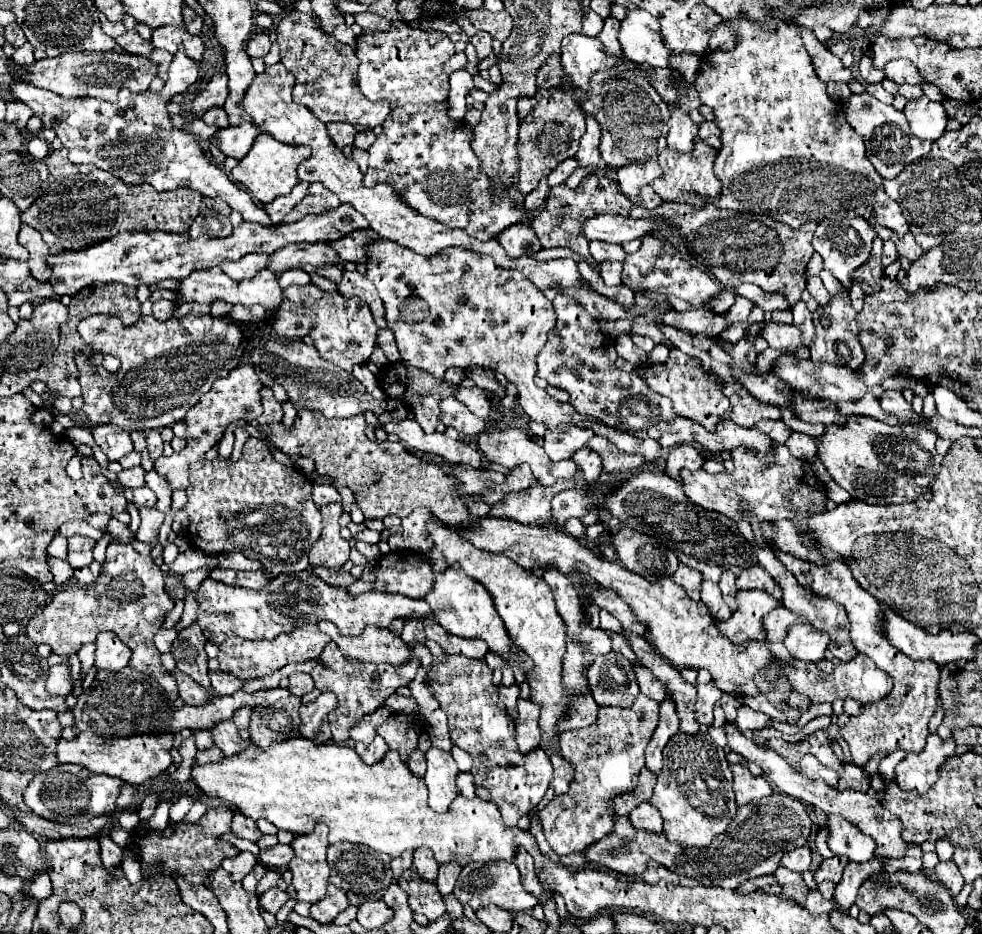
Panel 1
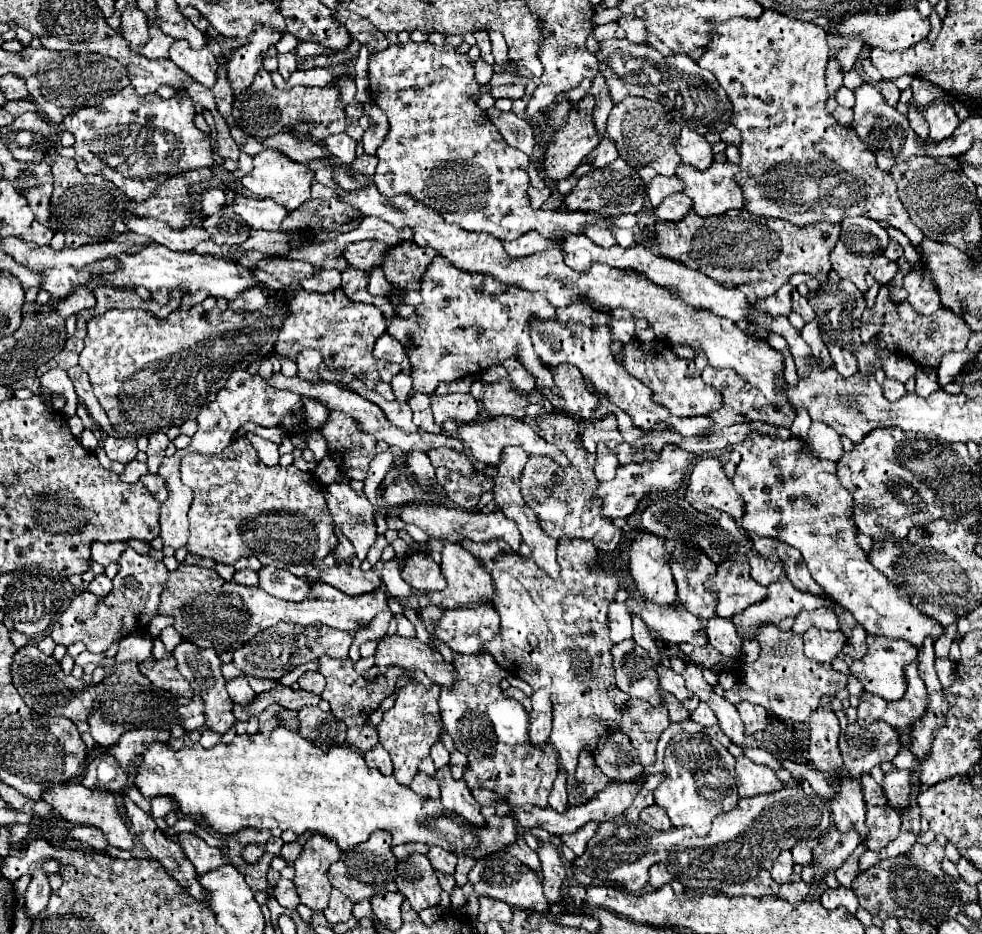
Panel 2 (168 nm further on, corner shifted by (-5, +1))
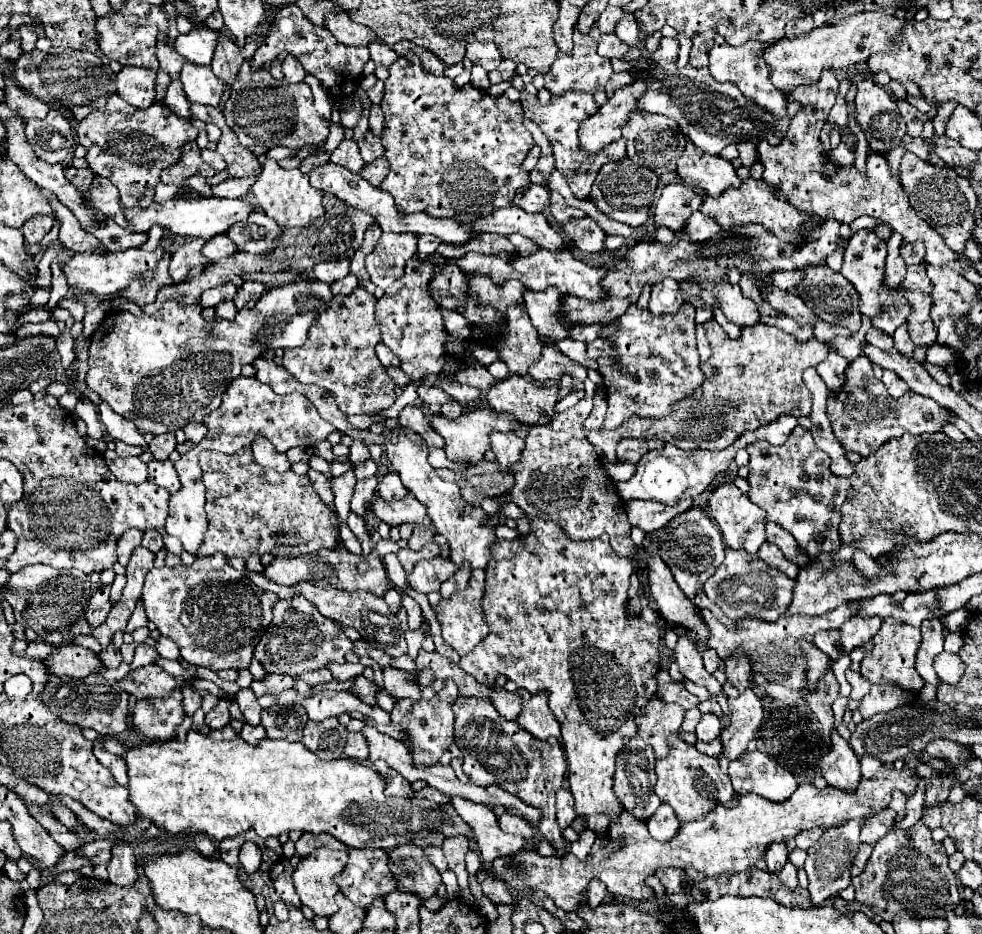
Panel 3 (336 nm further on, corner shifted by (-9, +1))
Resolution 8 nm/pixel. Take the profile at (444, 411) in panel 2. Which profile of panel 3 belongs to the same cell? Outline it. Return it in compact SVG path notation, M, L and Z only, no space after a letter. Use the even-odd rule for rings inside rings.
M418 385L418 399L424 403L424 405L444 405L448 401L452 401L452 397L448 397L442 389L436 389L436 387L426 387L426 385Z

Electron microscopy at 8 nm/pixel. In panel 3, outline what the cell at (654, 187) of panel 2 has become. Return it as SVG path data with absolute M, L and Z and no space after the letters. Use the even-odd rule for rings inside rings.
M672 183L662 189L660 201L654 209L654 225L682 231L694 211L700 209L702 197L684 183Z

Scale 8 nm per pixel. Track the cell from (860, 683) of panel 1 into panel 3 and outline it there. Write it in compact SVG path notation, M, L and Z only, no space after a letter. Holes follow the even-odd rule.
M892 617L884 619L880 631L872 637L872 643L874 643L872 653L868 653L864 657L864 661L862 661L862 667L860 667L862 677L866 681L874 683L874 685L900 683L904 689L916 689L916 691L920 691L922 685L924 685L924 681L918 675L918 671L912 667L920 641L922 641L922 635L920 635L920 629L918 627L906 625L904 621L894 621Z

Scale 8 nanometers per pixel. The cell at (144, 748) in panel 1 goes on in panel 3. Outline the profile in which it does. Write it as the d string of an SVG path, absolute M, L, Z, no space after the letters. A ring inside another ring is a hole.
M174 687L174 691L164 699L140 699L134 703L134 727L144 733L148 739L174 739L176 725L184 719L184 707L182 707L182 687Z

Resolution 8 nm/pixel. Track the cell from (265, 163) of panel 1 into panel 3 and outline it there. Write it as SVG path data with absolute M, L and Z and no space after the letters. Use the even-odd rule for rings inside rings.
M268 159L262 167L260 177L252 185L252 193L262 207L262 211L272 217L282 229L288 227L306 227L314 219L322 217L324 205L322 205L322 191L310 187L310 181L306 175L302 175L298 169L282 169L274 159Z

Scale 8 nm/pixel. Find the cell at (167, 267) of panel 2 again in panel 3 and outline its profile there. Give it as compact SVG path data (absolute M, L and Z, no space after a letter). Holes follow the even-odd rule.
M130 249L122 253L106 253L106 255L90 255L90 253L76 253L66 263L62 263L62 273L68 281L68 287L76 293L92 293L100 299L116 295L128 287L128 281L140 277L144 271L152 271L158 261L162 259L164 249L156 249L154 253L146 253L142 249Z

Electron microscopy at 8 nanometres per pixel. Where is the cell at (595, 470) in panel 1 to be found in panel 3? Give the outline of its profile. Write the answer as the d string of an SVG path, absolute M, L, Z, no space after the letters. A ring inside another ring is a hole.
M602 457L602 463L604 463L606 473L608 473L614 481L628 481L628 479L634 475L634 469L636 469L636 465L632 465L632 463L626 463L626 461L608 463L604 457Z

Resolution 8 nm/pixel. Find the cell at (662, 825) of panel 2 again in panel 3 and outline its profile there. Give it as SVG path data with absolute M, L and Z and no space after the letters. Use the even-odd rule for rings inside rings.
M660 805L660 809L646 821L646 827L654 839L670 841L678 833L680 821L676 819L676 813L670 809L670 805Z

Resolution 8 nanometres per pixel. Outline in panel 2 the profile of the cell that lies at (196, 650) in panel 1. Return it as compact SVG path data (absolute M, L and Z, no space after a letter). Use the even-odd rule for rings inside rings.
M182 641L176 645L176 649L172 651L172 657L178 663L178 671L184 675L184 679L190 683L190 687L194 689L196 695L200 695L204 699L204 715L206 715L206 727L214 729L216 733L224 735L230 727L234 727L236 719L232 715L232 699L226 693L226 679L220 673L220 659L216 649L198 649L198 645L194 645L192 641Z

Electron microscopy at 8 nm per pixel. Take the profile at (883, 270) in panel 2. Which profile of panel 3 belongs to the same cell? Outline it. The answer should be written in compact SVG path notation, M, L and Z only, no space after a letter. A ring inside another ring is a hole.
M910 265L908 267L908 273L906 273L902 287L912 289L912 291L920 291L920 293L926 293L926 295L932 293L932 281L928 279L926 269L922 265Z

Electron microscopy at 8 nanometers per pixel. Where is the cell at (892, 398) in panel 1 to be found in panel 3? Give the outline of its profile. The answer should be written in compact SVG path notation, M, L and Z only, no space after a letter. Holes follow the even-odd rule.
M884 371L884 375L882 375L882 383L886 385L886 389L890 391L890 395L894 397L894 399L898 399L898 397L902 397L906 391L908 391L908 385L894 373L894 371Z

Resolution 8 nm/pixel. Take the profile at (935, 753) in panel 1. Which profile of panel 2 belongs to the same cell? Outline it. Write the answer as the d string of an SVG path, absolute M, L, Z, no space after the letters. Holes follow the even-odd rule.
M892 769L884 777L884 791L888 803L892 807L908 807L910 805L910 771Z

